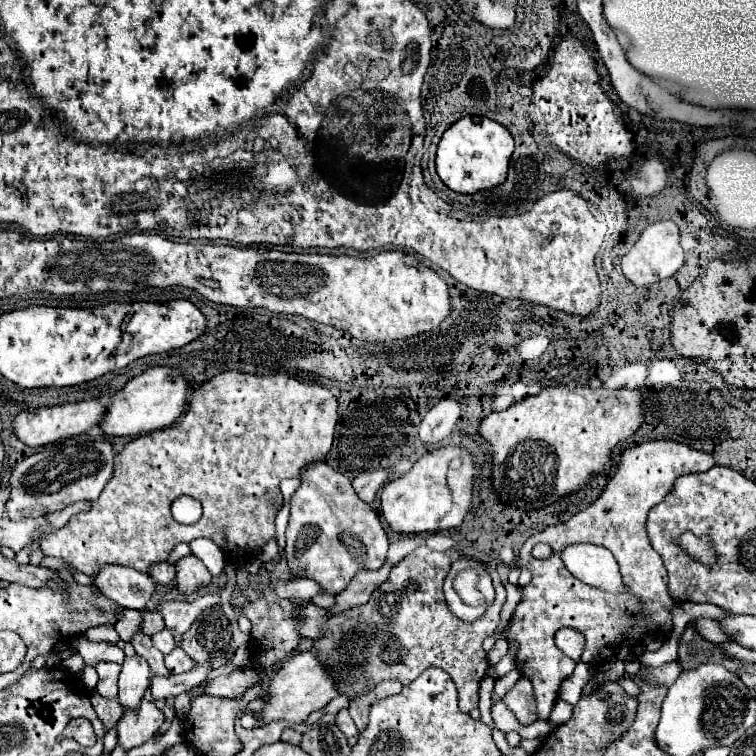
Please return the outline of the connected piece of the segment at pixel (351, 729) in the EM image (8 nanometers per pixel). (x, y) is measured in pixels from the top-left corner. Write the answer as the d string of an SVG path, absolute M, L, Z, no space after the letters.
M340 710L340 712L338 712L338 716L336 716L336 726L342 730L342 734L344 734L346 738L352 738L352 736L358 734L358 730L356 730L356 726L354 726L348 710Z

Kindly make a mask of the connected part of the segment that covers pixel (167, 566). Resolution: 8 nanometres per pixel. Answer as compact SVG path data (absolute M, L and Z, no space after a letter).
M158 562L152 566L152 578L154 582L160 582L160 584L168 584L176 578L176 564L170 564L170 562Z

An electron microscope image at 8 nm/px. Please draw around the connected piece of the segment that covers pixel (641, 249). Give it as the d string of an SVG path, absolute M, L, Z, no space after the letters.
M672 220L652 222L644 228L638 242L622 258L622 272L634 286L650 286L664 278L670 278L684 264L684 252L680 248L678 226Z

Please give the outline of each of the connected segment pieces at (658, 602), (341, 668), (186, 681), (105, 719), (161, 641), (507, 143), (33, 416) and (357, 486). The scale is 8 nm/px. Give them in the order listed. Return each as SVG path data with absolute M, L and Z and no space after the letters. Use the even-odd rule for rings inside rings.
M662 438L662 440L642 442L642 444L638 444L634 448L628 448L628 450L624 450L620 454L618 470L608 480L608 484L604 488L606 496L602 494L602 498L598 498L586 510L574 514L568 522L562 522L562 524L556 524L556 526L548 526L544 532L528 538L524 542L524 546L520 548L520 554L518 554L518 568L530 568L532 570L532 580L530 580L530 584L522 592L522 600L518 602L512 620L508 622L508 626L504 630L504 638L506 638L506 642L516 642L518 644L516 666L522 672L522 676L526 676L532 682L532 686L534 686L534 696L536 696L536 706L538 706L538 716L540 718L548 718L550 716L550 710L552 710L552 706L554 706L554 702L558 698L558 688L560 688L562 680L566 680L574 672L574 666L576 666L576 662L572 658L568 658L562 650L556 648L556 644L554 644L556 630L568 626L568 628L576 628L578 632L584 634L584 638L586 638L586 650L582 652L580 660L586 662L586 664L590 664L592 668L608 662L610 658L614 658L616 656L616 648L614 646L618 646L622 642L628 642L630 638L644 640L650 634L660 634L660 636L670 636L672 634L672 614L670 614L670 610L678 602L668 592L666 566L662 564L662 558L658 556L658 552L652 548L652 544L648 540L646 514L648 514L648 510L652 506L656 506L660 500L664 500L664 496L672 490L672 484L674 484L674 480L678 476L684 476L684 474L690 474L690 472L704 472L704 470L710 470L714 464L716 462L714 462L712 454L694 450L694 448L690 448L686 444L680 444L676 440ZM538 542L548 544L554 554L550 558L546 558L546 560L532 558L530 550ZM580 542L604 546L604 548L608 548L614 554L614 558L618 560L618 566L620 566L624 588L626 588L622 594L608 594L604 590L592 588L588 584L582 584L576 576L572 576L566 570L564 562L562 562L562 550L566 546L570 546L570 544L580 544ZM648 622L652 622L656 626L654 632L650 632Z
M418 546L392 568L388 580L374 590L372 600L326 620L324 634L314 642L314 648L320 656L320 662L326 668L332 668L332 676L336 676L340 694L348 696L348 700L354 700L384 680L398 680L406 686L414 682L424 668L440 666L458 688L460 710L470 714L474 708L478 708L480 680L488 672L488 660L482 642L498 626L506 590L498 572L492 566L486 566L492 576L496 598L484 616L480 616L480 620L472 624L462 622L450 612L442 592L444 578L456 556L466 554L454 548L436 552L428 546Z
M196 664L190 674L178 674L168 676L152 676L150 690L154 700L165 700L170 696L177 696L190 690L192 686L198 686L210 672L210 666Z
M96 692L90 696L90 702L92 702L96 714L100 716L100 722L104 724L106 732L108 732L110 728L114 728L114 726L118 724L120 716L124 714L124 710L122 710L122 706L118 704L118 700L106 700L106 698L100 698Z
M162 630L158 634L152 636L152 644L162 652L162 654L170 654L170 650L176 646L174 644L174 634L172 630Z
M464 116L442 134L436 154L436 170L440 180L450 190L460 194L474 194L494 188L506 180L512 152L514 138L502 124L484 116Z
M86 400L86 402L74 402L74 404L62 404L62 406L50 406L50 408L38 408L38 410L24 410L14 418L12 424L12 432L14 436L30 446L30 448L38 448L38 446L46 446L50 442L56 440L66 440L78 434L88 432L90 428L98 426L98 422L102 420L106 408L100 406L98 400Z
M374 470L374 472L364 472L364 474L358 474L354 480L352 480L352 488L354 492L358 494L358 498L366 504L372 504L374 498L376 498L376 492L378 488L384 484L384 480L388 478L388 470Z

